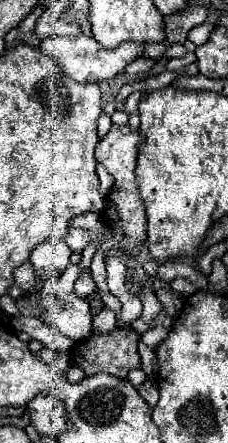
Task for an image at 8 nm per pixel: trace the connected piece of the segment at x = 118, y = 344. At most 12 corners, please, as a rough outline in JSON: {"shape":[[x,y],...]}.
{"shape":[[116,328],[70,354],[86,376],[140,368],[138,334]]}

